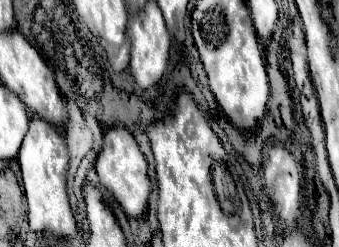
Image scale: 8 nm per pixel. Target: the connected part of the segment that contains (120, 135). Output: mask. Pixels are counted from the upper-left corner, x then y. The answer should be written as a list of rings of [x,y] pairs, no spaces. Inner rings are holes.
[[[122,126],[110,128],[104,134],[104,146],[102,146],[102,152],[98,154],[98,160],[96,160],[96,172],[98,172],[100,184],[106,186],[106,190],[116,198],[116,202],[122,206],[122,210],[130,218],[138,218],[146,210],[148,196],[150,196],[150,180],[148,180],[146,170],[148,170],[146,158],[140,152],[132,134]]]

